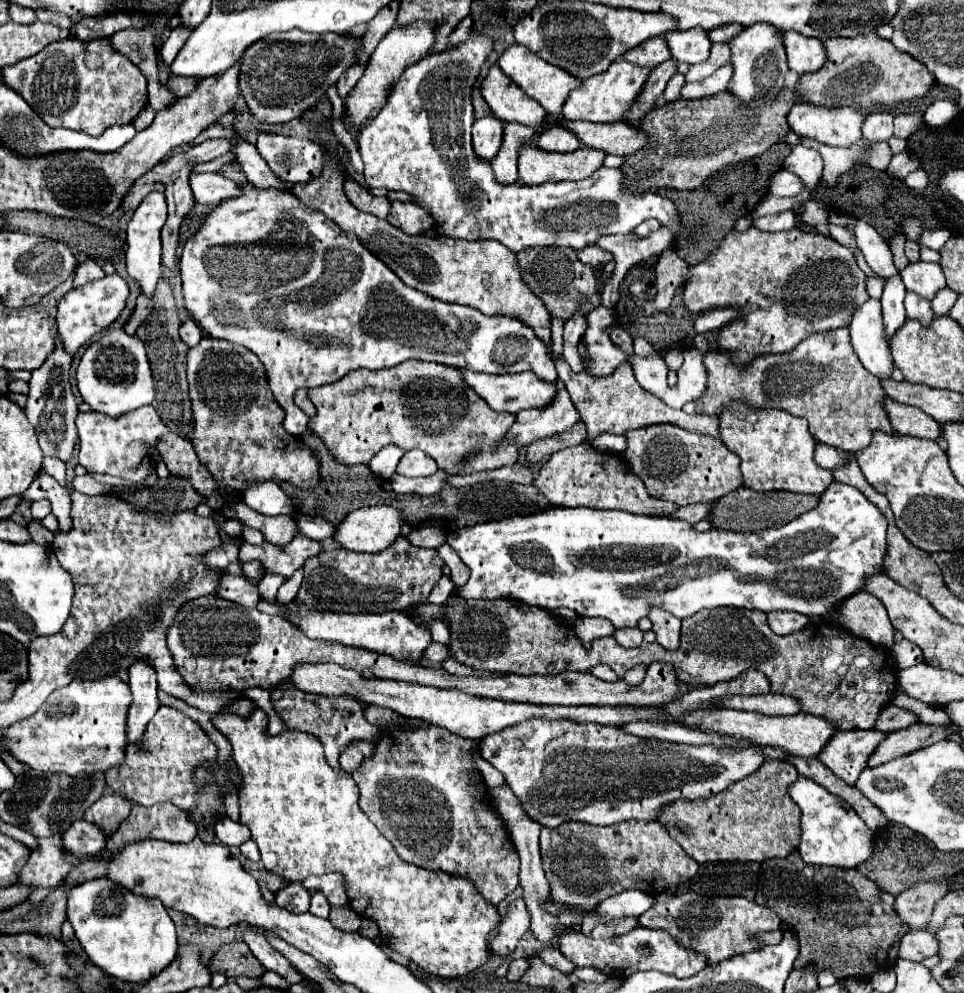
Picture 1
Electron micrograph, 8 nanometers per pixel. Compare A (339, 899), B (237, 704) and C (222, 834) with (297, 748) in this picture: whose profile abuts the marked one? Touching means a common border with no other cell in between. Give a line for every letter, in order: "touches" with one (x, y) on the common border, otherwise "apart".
A: touches (333, 872)
B: touches (238, 715)
C: touches (247, 827)

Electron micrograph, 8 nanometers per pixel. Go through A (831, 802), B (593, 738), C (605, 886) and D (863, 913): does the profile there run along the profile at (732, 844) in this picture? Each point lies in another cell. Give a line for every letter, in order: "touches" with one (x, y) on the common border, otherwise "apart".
A: touches (800, 810)
B: touches (712, 795)
C: touches (677, 842)
D: touches (779, 857)

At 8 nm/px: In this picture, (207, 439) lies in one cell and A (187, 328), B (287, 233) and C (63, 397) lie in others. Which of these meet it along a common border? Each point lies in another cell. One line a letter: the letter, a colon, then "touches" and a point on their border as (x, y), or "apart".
A: touches (196, 343)
B: touches (265, 375)
C: apart

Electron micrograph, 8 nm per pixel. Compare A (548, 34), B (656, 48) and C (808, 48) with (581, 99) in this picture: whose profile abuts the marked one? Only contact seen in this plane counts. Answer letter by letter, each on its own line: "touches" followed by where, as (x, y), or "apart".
A: touches (603, 72)
B: touches (635, 64)
C: apart

